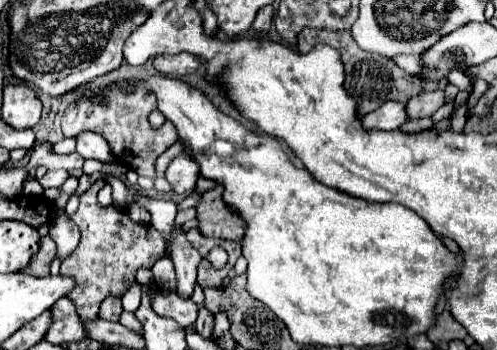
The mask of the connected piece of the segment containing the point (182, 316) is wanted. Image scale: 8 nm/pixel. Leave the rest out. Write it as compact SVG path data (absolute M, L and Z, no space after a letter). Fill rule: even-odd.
M157 290L153 296L153 310L159 316L173 318L177 324L187 326L197 320L199 306L191 298L189 298L189 302L185 302L185 298L177 296L177 294L165 294L165 292Z

